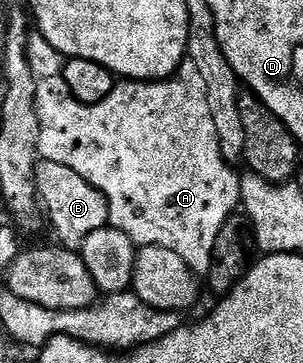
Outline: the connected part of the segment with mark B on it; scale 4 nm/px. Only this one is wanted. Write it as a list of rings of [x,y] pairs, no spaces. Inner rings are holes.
[[[49,159],[37,162],[36,191],[40,194],[47,220],[49,217],[57,237],[61,239],[57,240],[65,248],[78,249],[92,233],[109,226],[108,198],[66,165],[58,165]]]

